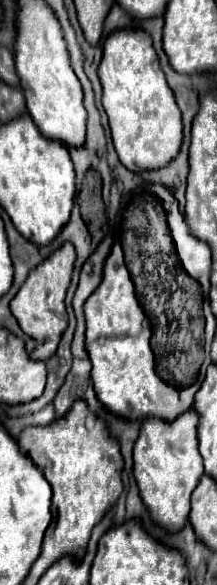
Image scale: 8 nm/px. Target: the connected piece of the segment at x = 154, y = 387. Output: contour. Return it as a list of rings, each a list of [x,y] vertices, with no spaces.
[[[113,243],[111,253],[103,265],[101,285],[85,301],[85,347],[93,363],[93,383],[97,397],[115,415],[129,415],[129,419],[161,417],[165,421],[175,419],[193,405],[193,395],[201,385],[201,377],[189,387],[173,387],[165,383],[155,371],[155,355],[151,349],[151,323],[143,313],[129,271],[123,263],[123,253]]]

